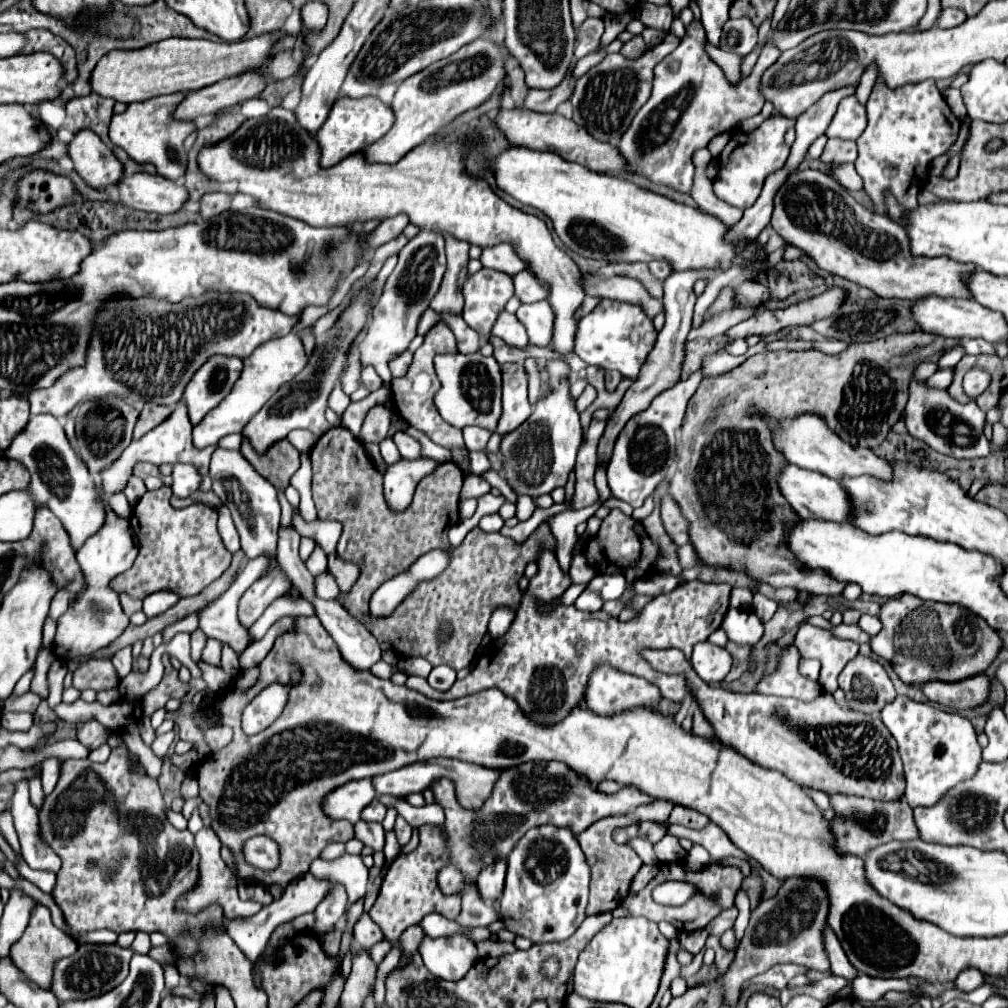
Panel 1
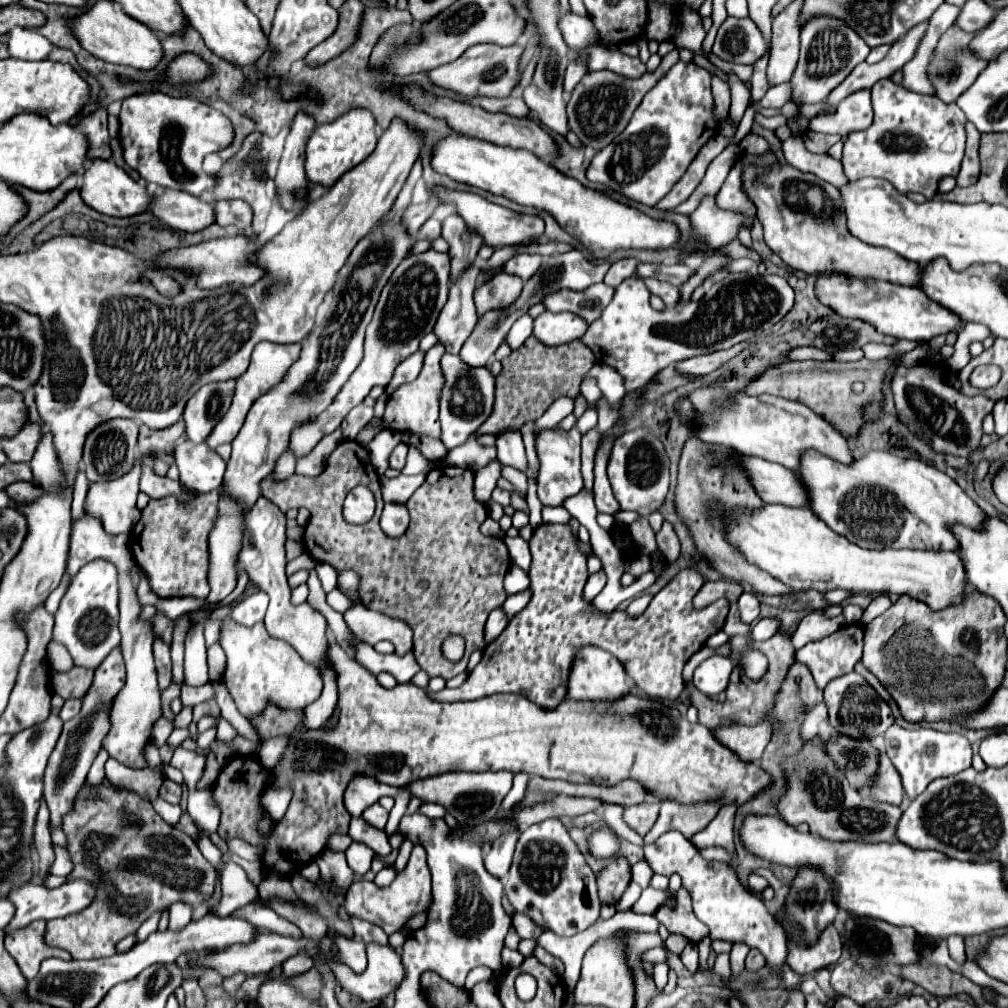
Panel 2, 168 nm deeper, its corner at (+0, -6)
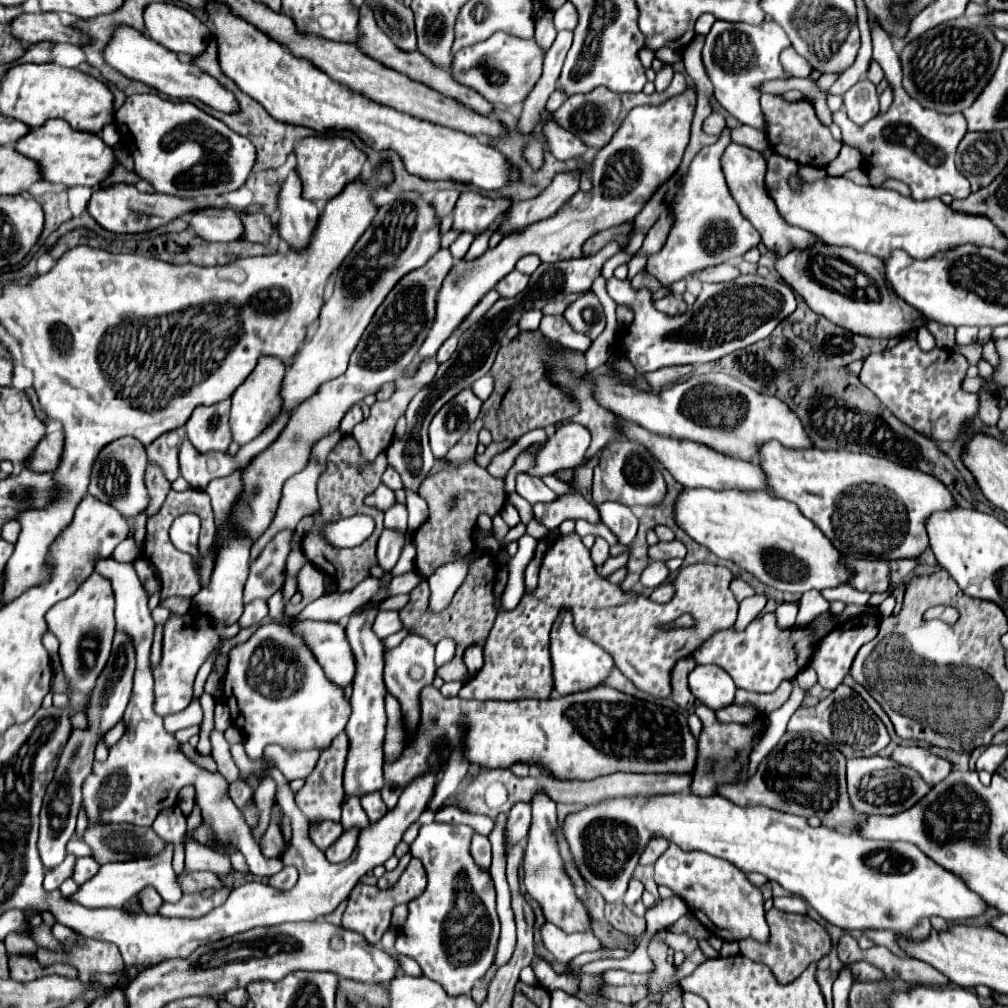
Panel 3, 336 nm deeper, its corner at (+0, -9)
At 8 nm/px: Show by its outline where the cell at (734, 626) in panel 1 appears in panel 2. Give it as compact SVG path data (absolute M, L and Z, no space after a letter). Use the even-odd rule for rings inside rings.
M761 618L753 628L753 640L769 640L773 634L781 630L781 620L777 618Z

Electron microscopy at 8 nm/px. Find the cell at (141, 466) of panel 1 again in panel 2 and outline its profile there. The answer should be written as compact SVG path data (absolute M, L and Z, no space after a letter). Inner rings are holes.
M145 464L145 468L141 470L139 490L141 490L143 494L147 494L149 498L163 498L163 496L169 496L169 494L189 496L187 492L183 492L183 488L179 486L179 482L169 480L167 476L157 476L157 474L151 470L151 466L147 466L147 464Z

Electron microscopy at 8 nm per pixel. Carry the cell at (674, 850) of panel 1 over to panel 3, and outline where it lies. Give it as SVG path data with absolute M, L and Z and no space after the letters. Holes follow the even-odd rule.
M669 843L667 851L655 861L655 883L667 885L689 907L689 911L723 941L755 939L757 943L769 943L769 925L765 921L763 897L759 887L751 885L745 873L725 859L713 857L703 851L683 851L675 843Z

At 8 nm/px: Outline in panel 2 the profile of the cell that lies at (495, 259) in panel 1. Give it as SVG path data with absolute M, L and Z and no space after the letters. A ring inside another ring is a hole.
M517 254L503 266L503 270L523 280L529 280L529 276L533 276L537 266L541 266L541 254Z

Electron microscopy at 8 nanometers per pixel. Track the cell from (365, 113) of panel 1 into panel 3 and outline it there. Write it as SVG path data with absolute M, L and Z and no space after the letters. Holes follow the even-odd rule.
M305 137L297 147L297 173L303 181L303 195L309 201L329 201L339 195L347 183L361 175L367 155L353 145L349 137Z

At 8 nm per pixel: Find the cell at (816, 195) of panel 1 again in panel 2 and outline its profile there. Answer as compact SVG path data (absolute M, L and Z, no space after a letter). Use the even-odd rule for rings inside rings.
M781 162L773 166L743 164L743 186L747 198L757 208L757 220L763 224L765 244L787 266L805 274L845 272L847 276L917 286L921 270L915 262L903 260L887 248L869 246L847 232L839 190L815 174L805 174Z

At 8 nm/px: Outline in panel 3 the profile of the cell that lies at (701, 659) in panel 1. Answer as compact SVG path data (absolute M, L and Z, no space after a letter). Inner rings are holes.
M697 665L689 673L689 689L713 711L731 705L737 691L731 675L717 665Z

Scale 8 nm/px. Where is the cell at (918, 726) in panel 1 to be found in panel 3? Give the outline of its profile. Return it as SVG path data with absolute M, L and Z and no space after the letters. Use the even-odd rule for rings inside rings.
M897 745L895 751L891 753L891 759L899 765L905 765L905 767L911 767L913 771L917 771L921 775L921 779L929 785L939 783L941 779L945 779L953 771L951 761L937 757L935 753L931 753L925 747Z

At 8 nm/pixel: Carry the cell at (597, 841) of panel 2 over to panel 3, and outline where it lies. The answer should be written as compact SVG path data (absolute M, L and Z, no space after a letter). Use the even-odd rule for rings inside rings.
M659 795L659 797L619 797L607 799L597 805L591 805L579 813L573 813L565 819L563 827L565 839L571 847L575 865L585 881L589 881L607 903L623 899L627 883L639 863L639 855L653 835L663 835L669 841L677 843L683 849L705 851L713 857L731 861L741 871L763 873L769 881L777 881L785 891L803 895L811 907L827 919L831 925L837 925L845 931L869 931L869 929L891 929L899 933L909 933L919 925L923 917L943 917L947 923L961 921L969 917L981 917L987 913L989 905L969 889L969 885L947 871L945 867L933 863L919 847L913 843L897 841L871 841L861 835L847 835L827 827L809 827L805 817L773 811L769 807L737 807L729 799L715 797L695 797L695 795Z

